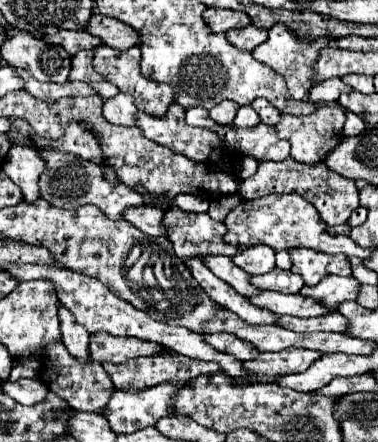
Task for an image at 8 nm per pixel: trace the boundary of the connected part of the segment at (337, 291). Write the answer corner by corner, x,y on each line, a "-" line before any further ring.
326,276
316,286
304,286
300,290
302,296
314,298
318,304
326,306
330,312
336,310
346,300
356,300
358,296
358,280
348,276

